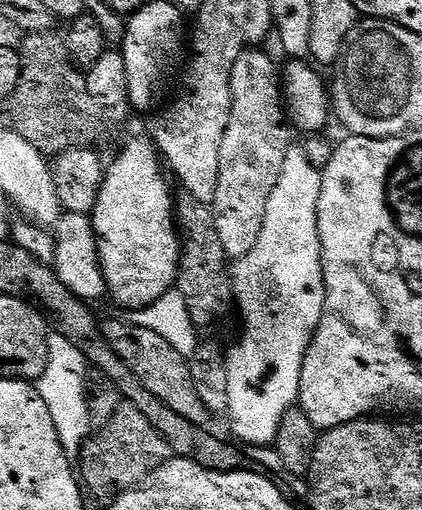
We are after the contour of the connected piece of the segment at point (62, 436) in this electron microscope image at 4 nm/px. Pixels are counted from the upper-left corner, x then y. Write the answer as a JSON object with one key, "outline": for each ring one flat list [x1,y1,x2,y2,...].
{"outline":[[55,334,49,335,48,361,46,370,40,375,38,391,42,402,46,402,46,410,50,410,50,422,54,422,54,430,58,430,58,442,62,442,64,452,70,458,79,457,80,450,90,435,86,376,84,380,80,364,82,365,80,352,71,342]]}

